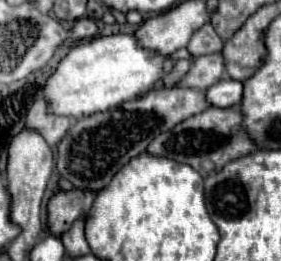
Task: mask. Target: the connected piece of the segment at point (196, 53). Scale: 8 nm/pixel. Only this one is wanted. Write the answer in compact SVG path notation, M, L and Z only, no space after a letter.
M205 23L205 27L201 27L199 31L193 33L193 39L189 41L187 51L193 57L201 57L207 53L219 53L223 47L223 39L213 31L211 23Z

